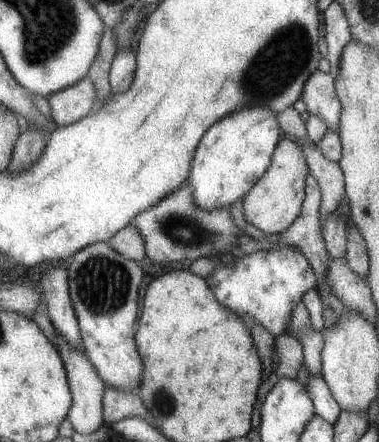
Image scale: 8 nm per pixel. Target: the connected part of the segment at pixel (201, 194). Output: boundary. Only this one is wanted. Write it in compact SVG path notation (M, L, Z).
M249 107L221 118L205 132L199 148L194 152L188 180L192 188L194 206L206 211L229 207L243 198L265 174L272 163L272 154L281 138L281 127L269 107Z

